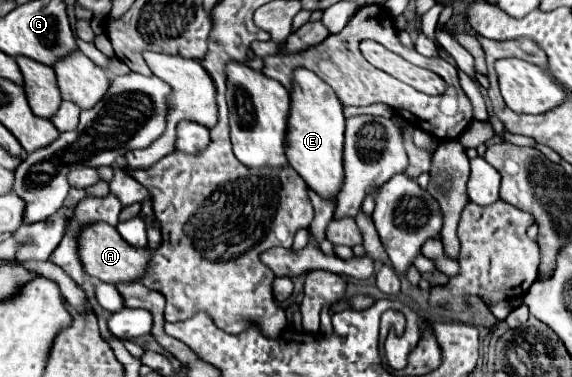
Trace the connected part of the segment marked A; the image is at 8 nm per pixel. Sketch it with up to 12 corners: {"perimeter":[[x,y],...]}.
{"perimeter":[[109,223],[83,229],[85,271],[111,285],[141,281],[153,255]]}

